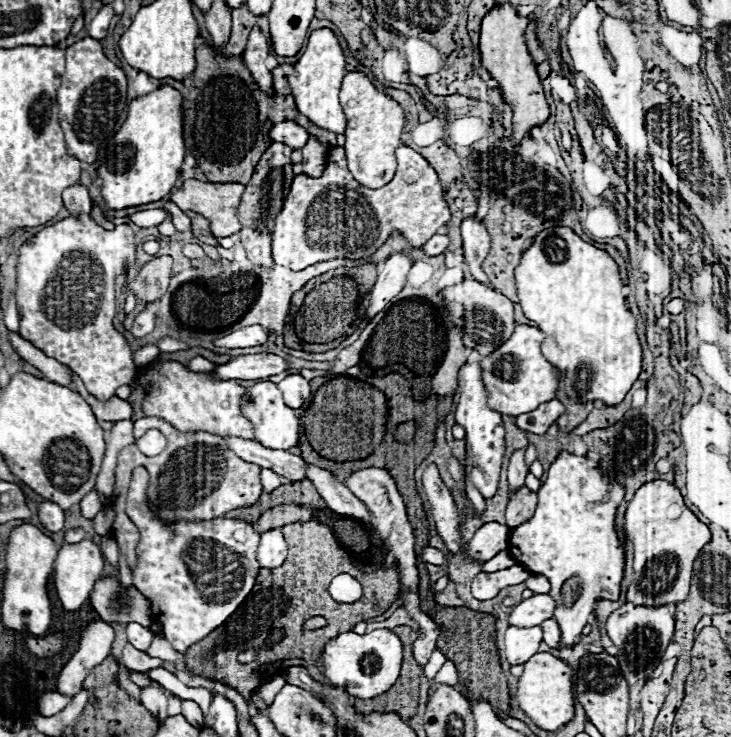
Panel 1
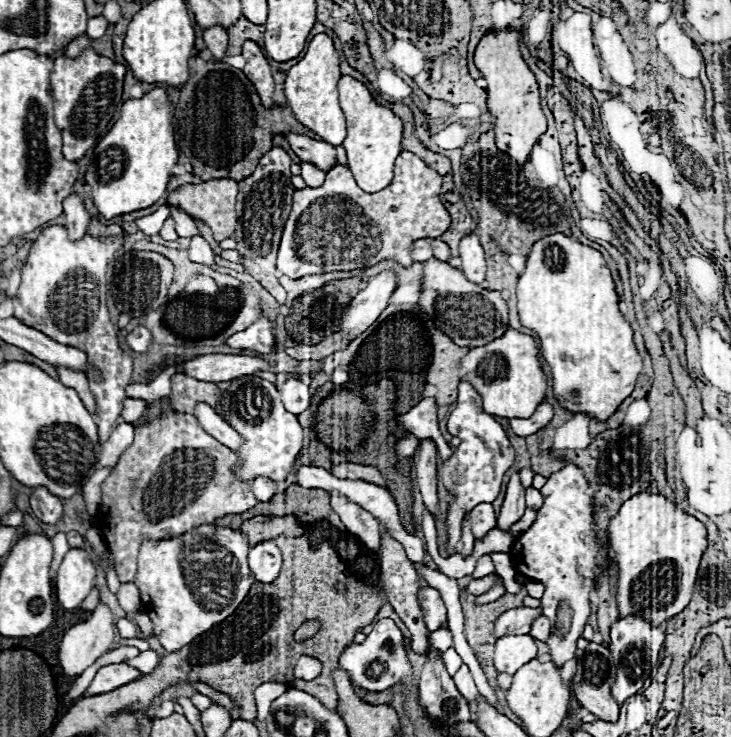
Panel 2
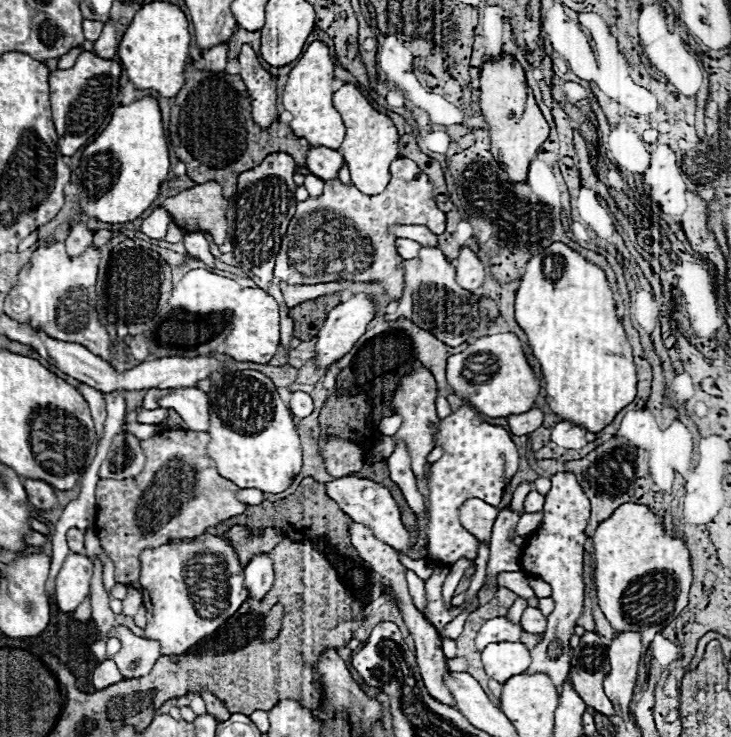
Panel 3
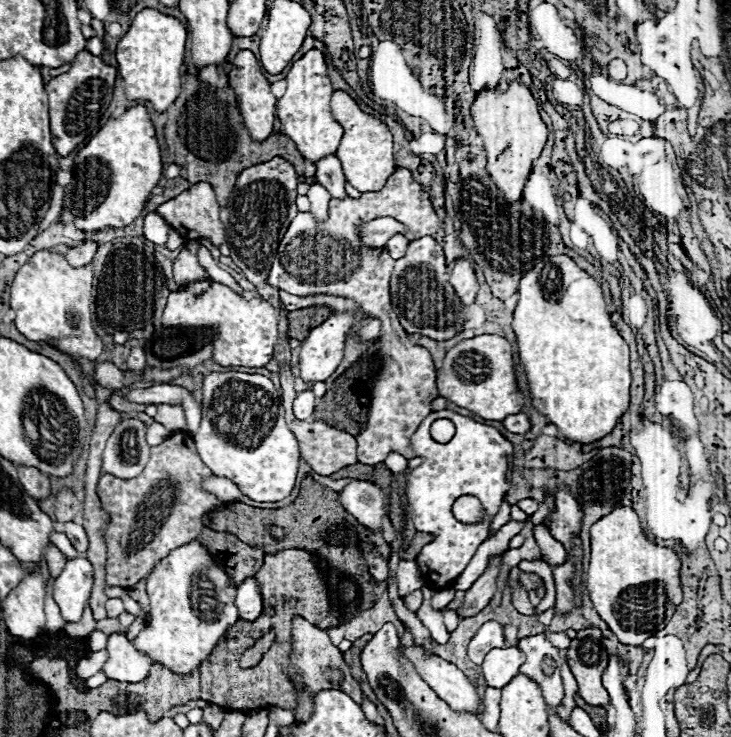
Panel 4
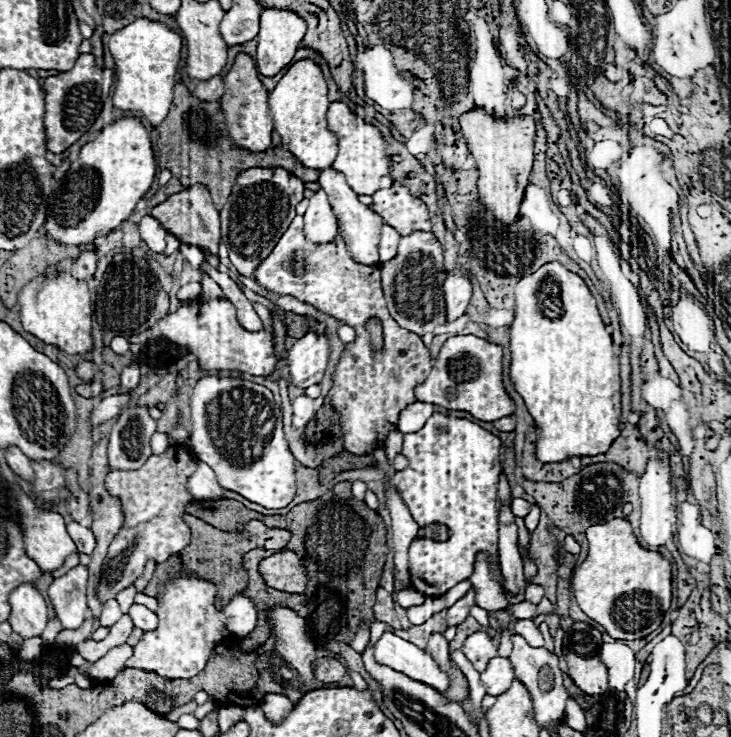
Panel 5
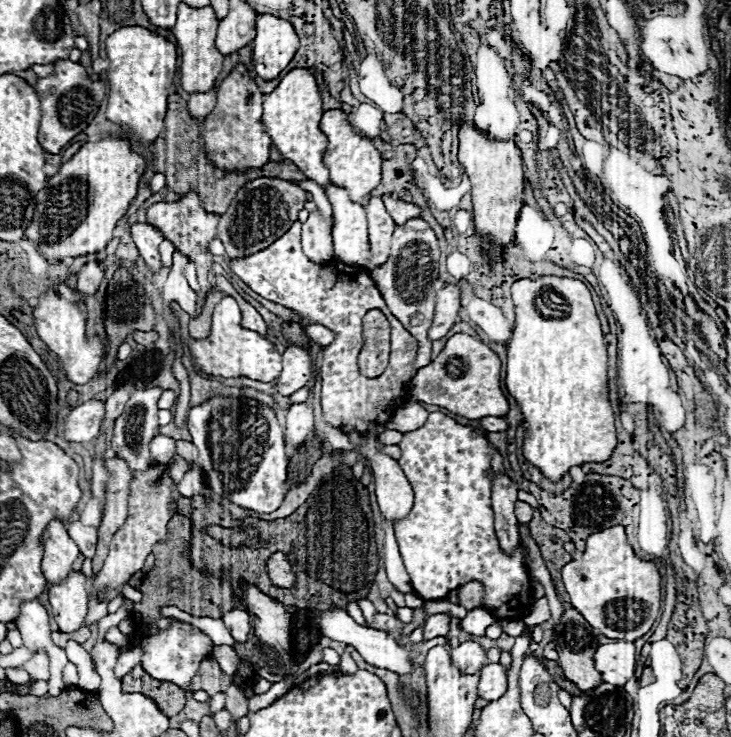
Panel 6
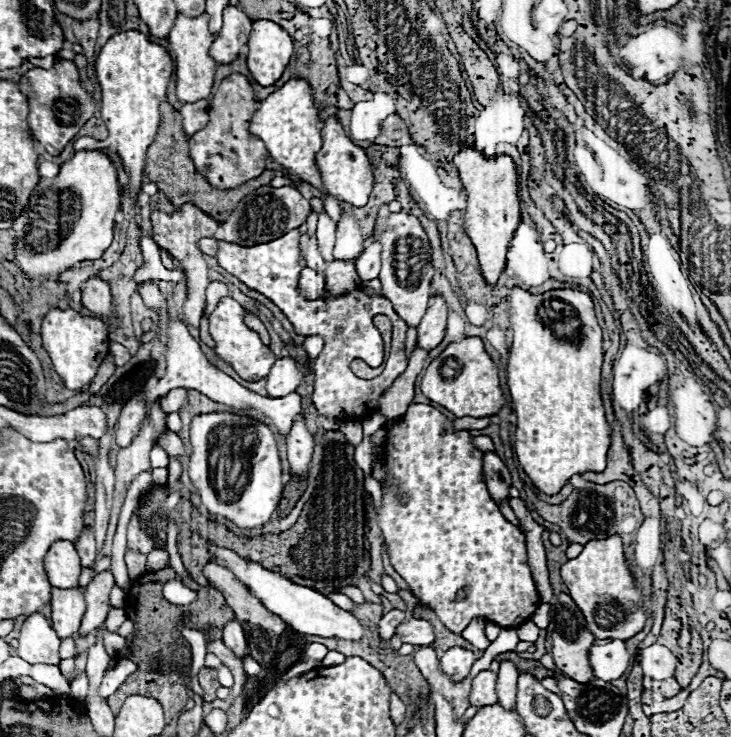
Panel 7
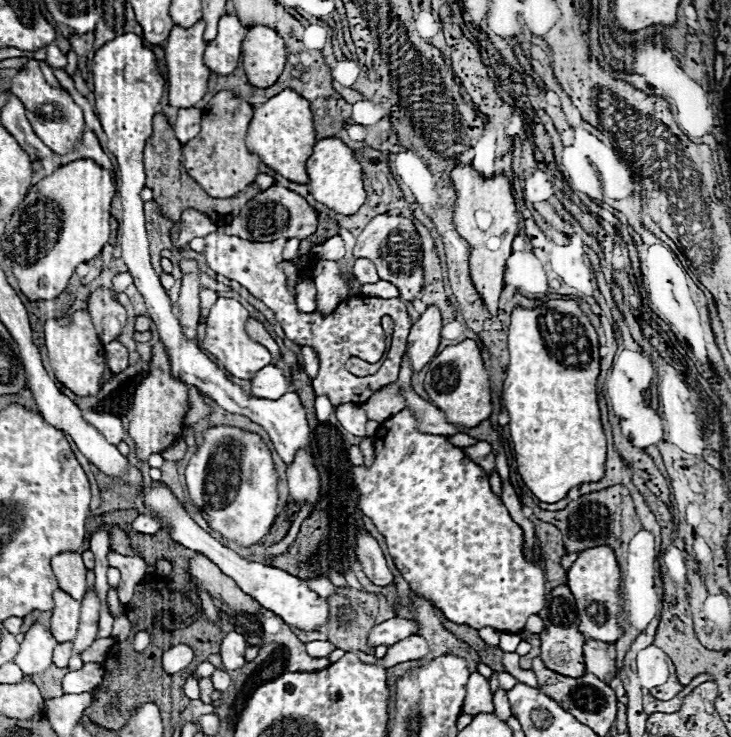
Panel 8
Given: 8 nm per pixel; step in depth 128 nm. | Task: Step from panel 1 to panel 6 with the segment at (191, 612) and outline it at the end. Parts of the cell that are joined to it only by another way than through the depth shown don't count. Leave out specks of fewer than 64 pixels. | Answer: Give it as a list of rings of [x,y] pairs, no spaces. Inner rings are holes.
[[[172,618],[172,624],[164,630],[160,630],[158,634],[152,634],[148,638],[142,640],[142,644],[138,648],[126,648],[120,652],[118,662],[116,662],[116,676],[124,678],[132,668],[142,666],[144,672],[148,672],[152,678],[162,680],[162,682],[174,682],[180,688],[188,688],[192,676],[198,672],[200,662],[212,652],[212,640],[200,632],[196,626],[176,620]]]

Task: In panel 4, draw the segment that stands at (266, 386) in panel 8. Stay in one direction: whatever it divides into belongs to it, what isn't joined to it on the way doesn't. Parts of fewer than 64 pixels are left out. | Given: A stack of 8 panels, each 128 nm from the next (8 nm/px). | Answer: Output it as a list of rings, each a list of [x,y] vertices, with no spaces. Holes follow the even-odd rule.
[[[354,312],[330,314],[302,344],[300,376],[306,382],[326,380],[342,362],[346,338],[354,328]]]

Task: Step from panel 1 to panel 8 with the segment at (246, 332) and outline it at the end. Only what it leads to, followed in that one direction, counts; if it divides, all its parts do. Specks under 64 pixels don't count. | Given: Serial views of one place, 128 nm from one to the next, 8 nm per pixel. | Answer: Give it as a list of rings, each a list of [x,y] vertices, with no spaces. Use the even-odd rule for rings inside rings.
[[[218,298],[206,318],[206,338],[202,342],[202,348],[214,354],[222,362],[222,366],[240,380],[252,380],[258,374],[258,370],[262,370],[266,364],[272,362],[270,352],[246,334],[244,330],[246,320],[248,320],[248,310],[240,302],[232,298]]]

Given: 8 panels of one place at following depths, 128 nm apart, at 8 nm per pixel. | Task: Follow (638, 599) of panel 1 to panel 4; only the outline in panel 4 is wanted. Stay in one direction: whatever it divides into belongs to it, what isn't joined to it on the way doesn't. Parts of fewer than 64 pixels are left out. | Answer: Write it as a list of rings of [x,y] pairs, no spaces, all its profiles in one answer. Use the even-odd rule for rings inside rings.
[[[620,506],[590,528],[592,552],[586,570],[590,600],[602,620],[622,644],[642,646],[666,626],[682,602],[680,556],[666,546],[650,542],[638,514],[630,506]]]

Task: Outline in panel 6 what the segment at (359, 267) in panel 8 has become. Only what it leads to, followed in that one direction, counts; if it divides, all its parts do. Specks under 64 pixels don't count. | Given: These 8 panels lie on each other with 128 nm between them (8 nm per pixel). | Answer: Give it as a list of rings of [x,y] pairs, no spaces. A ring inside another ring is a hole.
[[[372,196],[366,200],[366,212],[368,212],[368,232],[370,232],[370,246],[372,246],[372,260],[364,264],[364,268],[370,272],[384,264],[390,256],[390,240],[392,232],[396,228],[394,220],[390,220],[390,214],[386,212],[382,200],[378,196]]]

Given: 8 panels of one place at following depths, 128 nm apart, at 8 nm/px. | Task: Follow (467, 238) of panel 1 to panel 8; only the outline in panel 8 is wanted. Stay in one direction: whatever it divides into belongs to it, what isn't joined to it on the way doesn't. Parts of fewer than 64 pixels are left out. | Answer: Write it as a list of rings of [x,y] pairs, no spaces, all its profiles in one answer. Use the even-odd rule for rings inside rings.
[[[428,306],[428,310],[420,316],[420,320],[412,326],[408,336],[406,354],[412,362],[412,370],[422,370],[434,356],[440,346],[440,330],[442,316],[436,306]]]

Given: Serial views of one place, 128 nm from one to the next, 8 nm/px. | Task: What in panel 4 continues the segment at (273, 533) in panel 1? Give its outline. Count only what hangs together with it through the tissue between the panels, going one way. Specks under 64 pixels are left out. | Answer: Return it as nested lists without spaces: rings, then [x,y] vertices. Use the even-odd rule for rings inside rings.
[[[256,576],[246,578],[238,586],[236,604],[238,604],[242,620],[256,620],[260,616],[260,612],[262,612],[262,592],[260,592],[260,582],[258,582]]]

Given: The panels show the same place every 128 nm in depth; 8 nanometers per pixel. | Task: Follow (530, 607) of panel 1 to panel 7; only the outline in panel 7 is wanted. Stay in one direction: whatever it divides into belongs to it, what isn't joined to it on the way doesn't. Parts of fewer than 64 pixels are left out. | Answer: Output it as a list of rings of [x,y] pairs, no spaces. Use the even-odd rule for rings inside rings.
[[[460,646],[446,650],[444,656],[440,658],[442,672],[446,672],[452,680],[464,680],[474,662],[476,662],[476,654],[472,650],[460,648]]]

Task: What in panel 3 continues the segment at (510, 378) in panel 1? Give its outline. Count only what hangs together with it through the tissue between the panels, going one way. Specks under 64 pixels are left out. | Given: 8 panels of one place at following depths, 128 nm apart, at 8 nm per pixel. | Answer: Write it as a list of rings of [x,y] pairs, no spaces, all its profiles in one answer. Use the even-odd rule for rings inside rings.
[[[510,332],[476,340],[464,352],[450,356],[446,376],[456,396],[470,400],[478,412],[490,418],[506,418],[510,414],[528,412],[540,392],[540,380],[526,360],[522,342]]]

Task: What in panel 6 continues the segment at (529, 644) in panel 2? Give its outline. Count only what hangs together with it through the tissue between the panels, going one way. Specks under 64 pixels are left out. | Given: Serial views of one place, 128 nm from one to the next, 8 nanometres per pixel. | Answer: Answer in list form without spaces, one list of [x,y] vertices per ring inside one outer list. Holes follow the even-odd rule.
[[[486,664],[480,672],[478,694],[484,700],[498,700],[506,692],[506,672],[502,664]]]

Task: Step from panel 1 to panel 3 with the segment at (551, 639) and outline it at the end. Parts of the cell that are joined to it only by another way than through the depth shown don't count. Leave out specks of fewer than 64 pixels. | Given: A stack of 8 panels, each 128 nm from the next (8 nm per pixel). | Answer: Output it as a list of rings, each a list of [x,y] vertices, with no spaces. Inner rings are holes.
[[[526,608],[520,624],[530,634],[544,634],[544,630],[546,630],[546,618],[538,608]]]

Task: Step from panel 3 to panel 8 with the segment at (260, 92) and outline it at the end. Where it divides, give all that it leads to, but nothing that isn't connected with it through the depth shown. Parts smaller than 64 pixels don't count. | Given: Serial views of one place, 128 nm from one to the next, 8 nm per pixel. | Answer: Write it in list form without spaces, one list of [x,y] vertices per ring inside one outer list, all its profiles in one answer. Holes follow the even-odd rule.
[[[220,90],[208,106],[202,110],[202,130],[184,146],[186,172],[214,198],[230,198],[250,186],[260,174],[260,158],[252,154],[246,144],[246,130],[252,120],[252,106],[232,94],[230,90]]]

